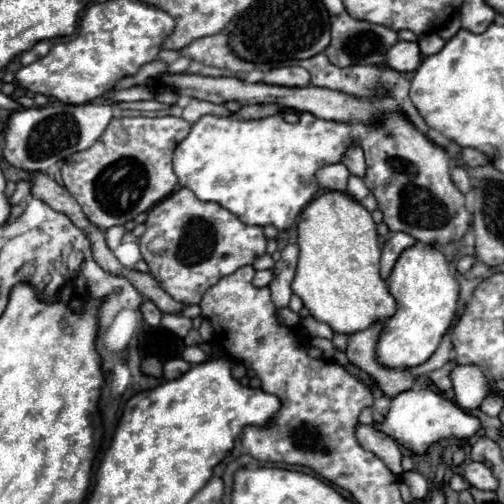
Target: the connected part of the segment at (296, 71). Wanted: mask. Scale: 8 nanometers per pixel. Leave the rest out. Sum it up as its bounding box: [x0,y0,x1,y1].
[263,66,311,86]

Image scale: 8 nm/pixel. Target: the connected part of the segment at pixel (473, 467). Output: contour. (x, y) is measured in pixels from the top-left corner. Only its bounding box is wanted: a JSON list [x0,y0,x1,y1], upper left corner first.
[463,462,497,490]

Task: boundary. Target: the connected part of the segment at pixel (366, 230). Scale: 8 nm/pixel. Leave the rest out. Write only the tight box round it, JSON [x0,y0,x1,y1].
[291,190,395,334]

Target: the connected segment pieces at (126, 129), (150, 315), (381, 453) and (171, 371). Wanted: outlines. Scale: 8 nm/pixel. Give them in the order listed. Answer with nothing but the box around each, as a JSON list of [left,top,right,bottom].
[[61,116,191,228],[141,300,163,326],[355,424,403,476],[163,358,191,380]]

